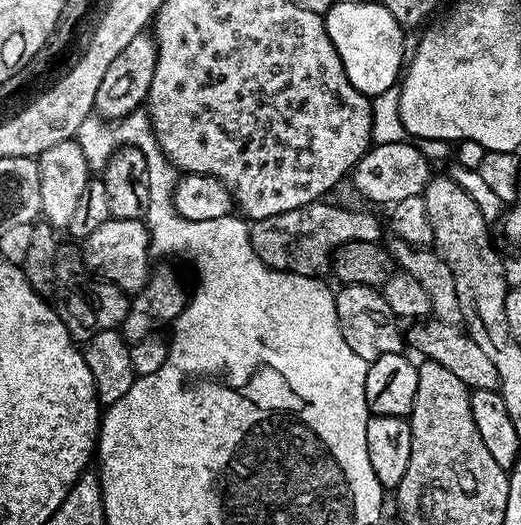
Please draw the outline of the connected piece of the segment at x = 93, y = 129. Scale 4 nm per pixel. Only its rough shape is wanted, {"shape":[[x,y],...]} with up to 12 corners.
{"shape":[[143,110],[109,122],[82,121],[78,142],[89,168],[120,147],[146,157],[152,207],[172,207],[178,171],[160,151]]}

